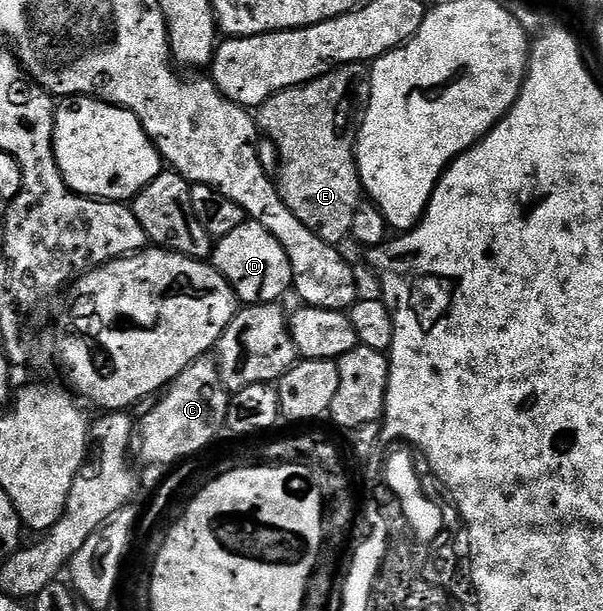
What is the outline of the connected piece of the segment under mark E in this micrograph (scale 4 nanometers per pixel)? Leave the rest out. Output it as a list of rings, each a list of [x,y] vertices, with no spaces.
[[[352,64],[349,66],[337,66],[328,74],[322,74],[320,78],[315,78],[311,82],[304,82],[302,86],[292,86],[289,90],[282,90],[280,94],[274,94],[269,101],[264,102],[257,110],[257,126],[269,141],[275,145],[275,154],[279,157],[279,178],[277,174],[277,185],[281,200],[289,208],[289,212],[293,212],[293,216],[297,216],[297,220],[301,220],[301,224],[305,224],[305,228],[309,228],[321,240],[325,240],[329,244],[343,244],[339,242],[347,242],[351,229],[353,228],[353,212],[357,212],[357,204],[364,201],[365,191],[363,182],[359,178],[359,169],[355,163],[355,135],[353,133],[353,118],[351,122],[351,105],[355,102],[355,86],[362,87],[365,79],[368,77],[369,70],[366,65]]]

